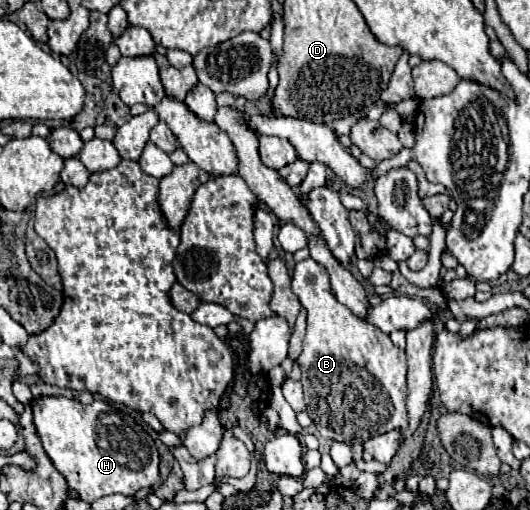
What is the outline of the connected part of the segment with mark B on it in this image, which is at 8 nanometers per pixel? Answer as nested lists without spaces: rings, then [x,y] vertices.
[[[305,259],[295,265],[293,271],[293,293],[299,297],[301,305],[307,309],[307,333],[303,337],[303,351],[297,357],[297,365],[303,371],[301,383],[305,391],[307,413],[313,419],[317,431],[323,437],[333,441],[341,441],[347,445],[365,443],[371,437],[383,435],[393,429],[407,429],[407,357],[405,351],[395,347],[387,333],[367,323],[365,319],[351,313],[345,305],[341,305],[331,289],[329,275],[325,267],[317,265],[313,259]]]

